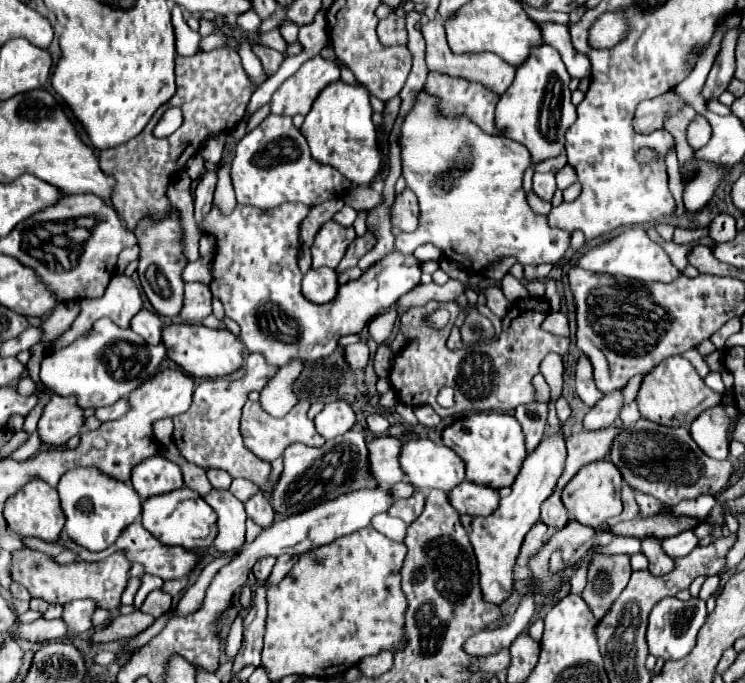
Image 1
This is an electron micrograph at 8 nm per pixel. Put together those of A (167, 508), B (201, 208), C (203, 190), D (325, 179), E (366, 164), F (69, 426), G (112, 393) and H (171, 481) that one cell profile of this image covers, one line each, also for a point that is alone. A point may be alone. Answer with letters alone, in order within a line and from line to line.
A
B C
D
E
F
G
H

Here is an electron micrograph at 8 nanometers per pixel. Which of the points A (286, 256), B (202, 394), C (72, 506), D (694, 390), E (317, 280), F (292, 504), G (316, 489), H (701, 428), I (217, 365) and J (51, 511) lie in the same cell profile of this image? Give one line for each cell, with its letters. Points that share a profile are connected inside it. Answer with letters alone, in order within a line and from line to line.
A
B
C
D
E
F G
H
I
J

